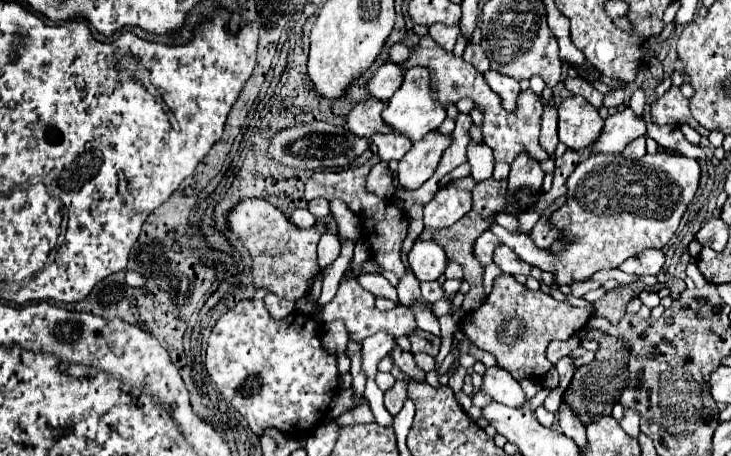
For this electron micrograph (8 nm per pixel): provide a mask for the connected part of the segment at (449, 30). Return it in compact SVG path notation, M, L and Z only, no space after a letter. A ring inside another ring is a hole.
M433 24L429 28L429 36L447 52L453 52L455 42L457 42L459 28L457 26L443 26L443 24Z

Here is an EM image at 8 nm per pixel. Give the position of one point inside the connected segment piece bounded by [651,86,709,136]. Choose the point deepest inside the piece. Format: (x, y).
(672, 108)

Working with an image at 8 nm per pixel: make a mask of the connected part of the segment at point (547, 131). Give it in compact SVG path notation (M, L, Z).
M545 104L543 122L541 122L541 136L539 136L541 148L545 148L549 154L555 152L559 138L557 138L557 110L551 104Z

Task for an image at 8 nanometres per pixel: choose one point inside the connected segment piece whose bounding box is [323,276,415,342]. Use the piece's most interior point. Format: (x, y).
(353, 304)

